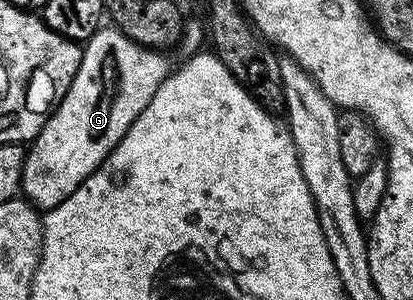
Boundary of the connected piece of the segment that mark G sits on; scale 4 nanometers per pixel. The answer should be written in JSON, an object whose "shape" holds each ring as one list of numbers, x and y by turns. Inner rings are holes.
{"shape":[[102,26,85,41,82,49,80,70,76,70,76,78,72,78,72,86,68,94,56,106,56,110,44,122,37,138,26,148,26,161,22,171,21,195,39,210,49,210,60,206,84,178,88,178,108,158,108,154,128,134,132,122,140,118,140,110,152,102,152,94,164,82,172,71,172,64,165,60,161,51,143,48,130,41,125,34,114,26]]}

